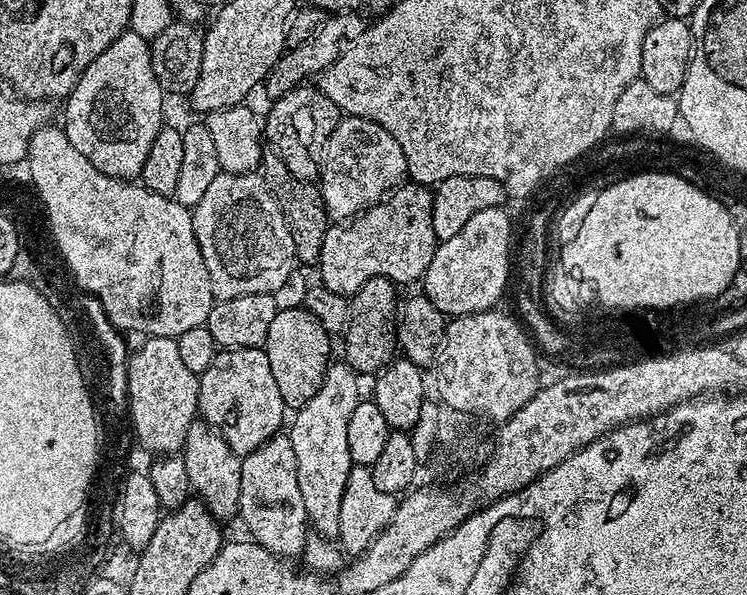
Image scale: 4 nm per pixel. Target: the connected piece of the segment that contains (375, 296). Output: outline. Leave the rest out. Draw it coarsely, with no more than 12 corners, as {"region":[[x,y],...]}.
{"region":[[370,278],[350,297],[343,359],[375,374],[398,352],[397,285]]}

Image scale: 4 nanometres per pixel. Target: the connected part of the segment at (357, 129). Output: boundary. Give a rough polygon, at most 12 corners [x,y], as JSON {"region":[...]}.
{"region":[[345,115],[330,134],[318,187],[344,222],[408,176],[382,126]]}

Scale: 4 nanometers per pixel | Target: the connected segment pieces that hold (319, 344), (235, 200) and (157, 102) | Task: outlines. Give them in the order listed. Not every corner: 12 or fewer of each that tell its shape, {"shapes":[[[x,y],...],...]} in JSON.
{"shapes":[[[281,307],[262,347],[289,409],[318,394],[333,359],[322,322]],[[256,172],[191,213],[215,301],[279,293],[296,251]],[[149,41],[86,66],[62,129],[102,174],[135,181],[165,123]]]}

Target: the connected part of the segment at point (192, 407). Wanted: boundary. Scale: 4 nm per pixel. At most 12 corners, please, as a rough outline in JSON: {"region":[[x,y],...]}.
{"region":[[176,339],[128,358],[130,428],[176,454],[198,416],[200,377]]}

